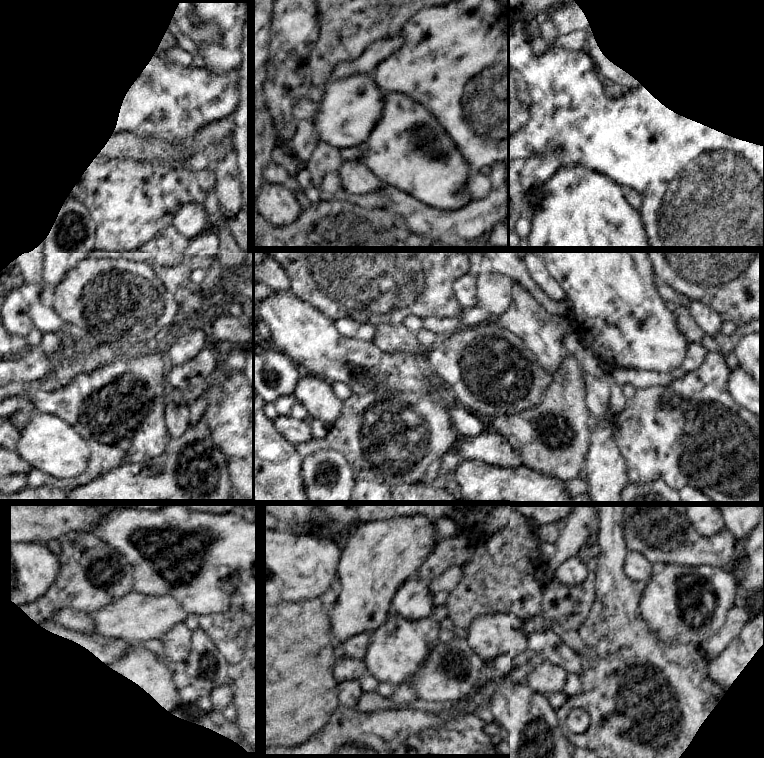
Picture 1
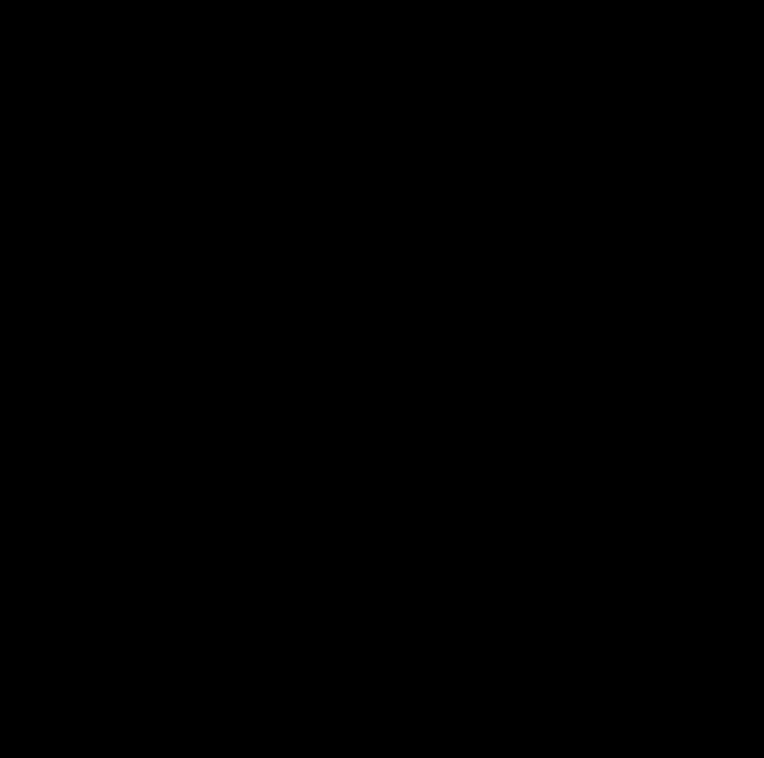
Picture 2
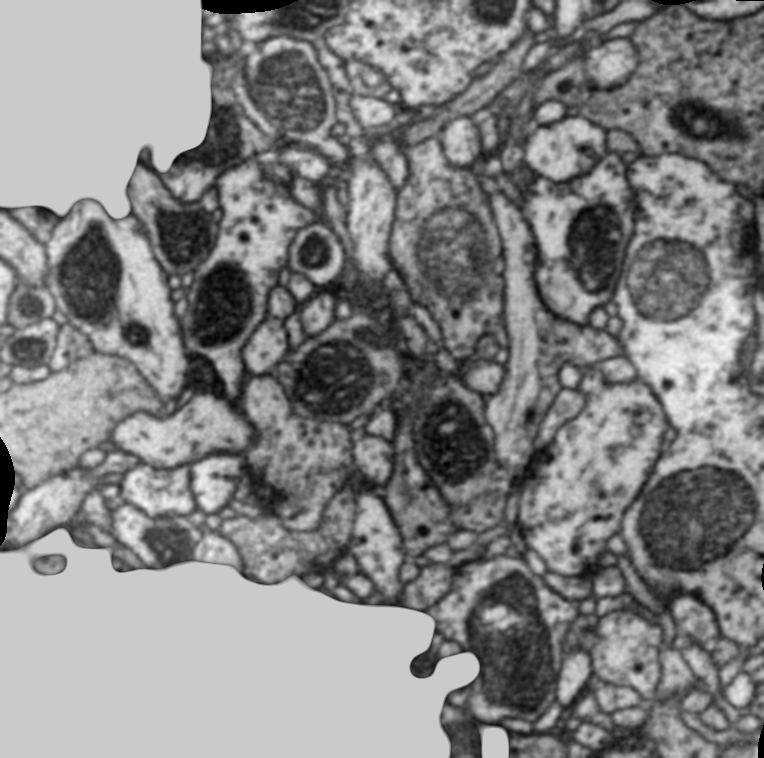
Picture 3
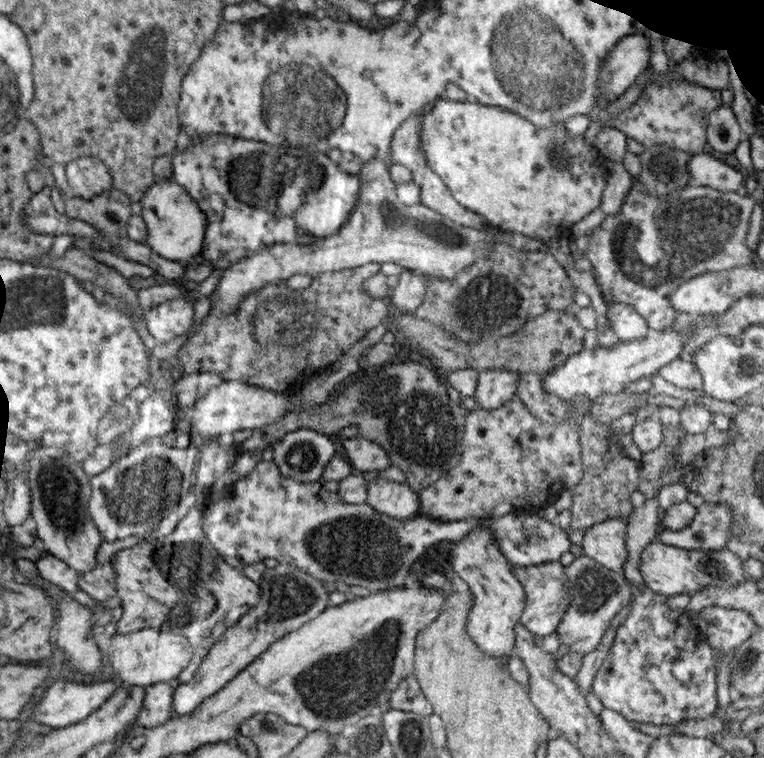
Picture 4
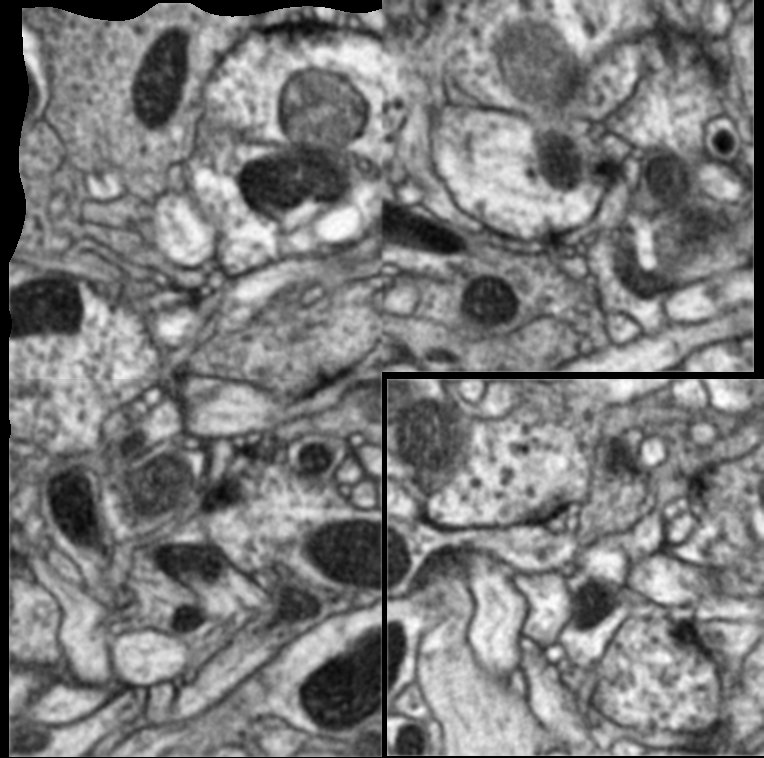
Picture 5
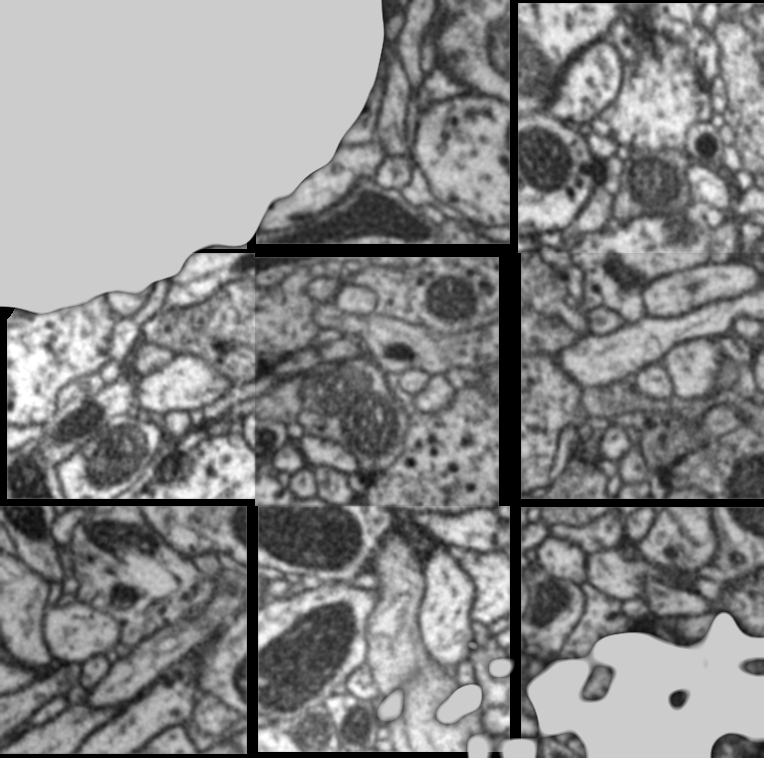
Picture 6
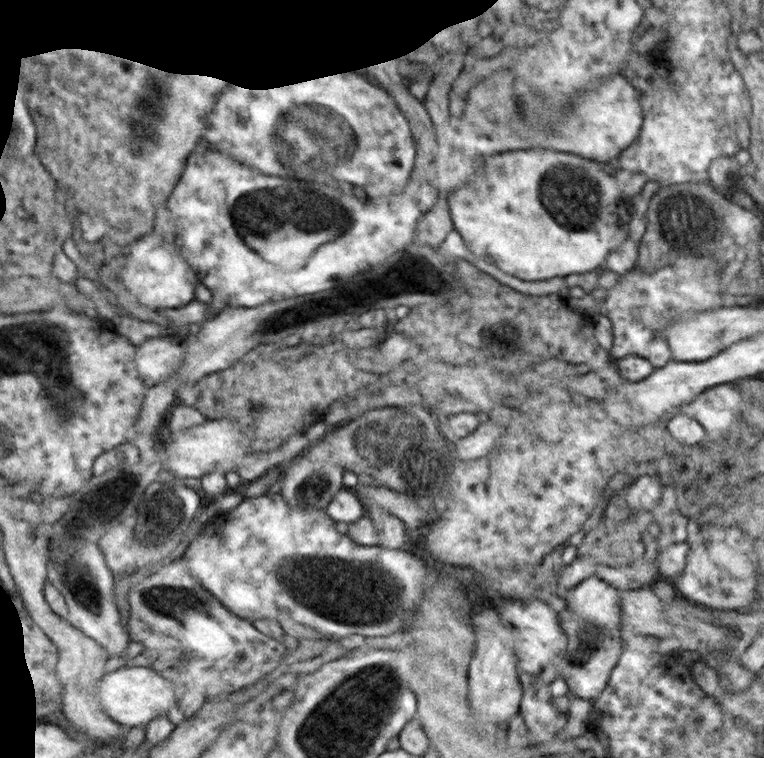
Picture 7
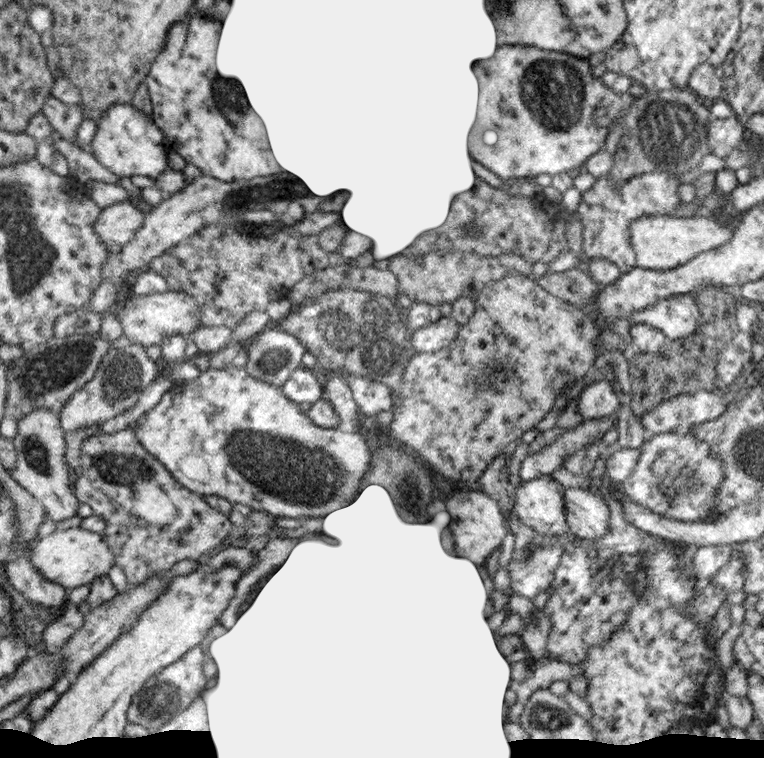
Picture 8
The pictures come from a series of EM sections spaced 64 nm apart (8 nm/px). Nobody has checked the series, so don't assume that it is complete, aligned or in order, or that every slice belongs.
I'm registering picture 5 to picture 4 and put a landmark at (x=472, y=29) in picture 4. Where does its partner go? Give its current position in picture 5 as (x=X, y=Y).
(x=473, y=32)

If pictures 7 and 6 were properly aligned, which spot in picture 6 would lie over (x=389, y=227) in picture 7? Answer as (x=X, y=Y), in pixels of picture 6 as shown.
(x=356, y=168)

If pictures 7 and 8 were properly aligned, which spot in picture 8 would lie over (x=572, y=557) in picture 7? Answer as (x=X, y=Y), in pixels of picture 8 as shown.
(x=525, y=455)

